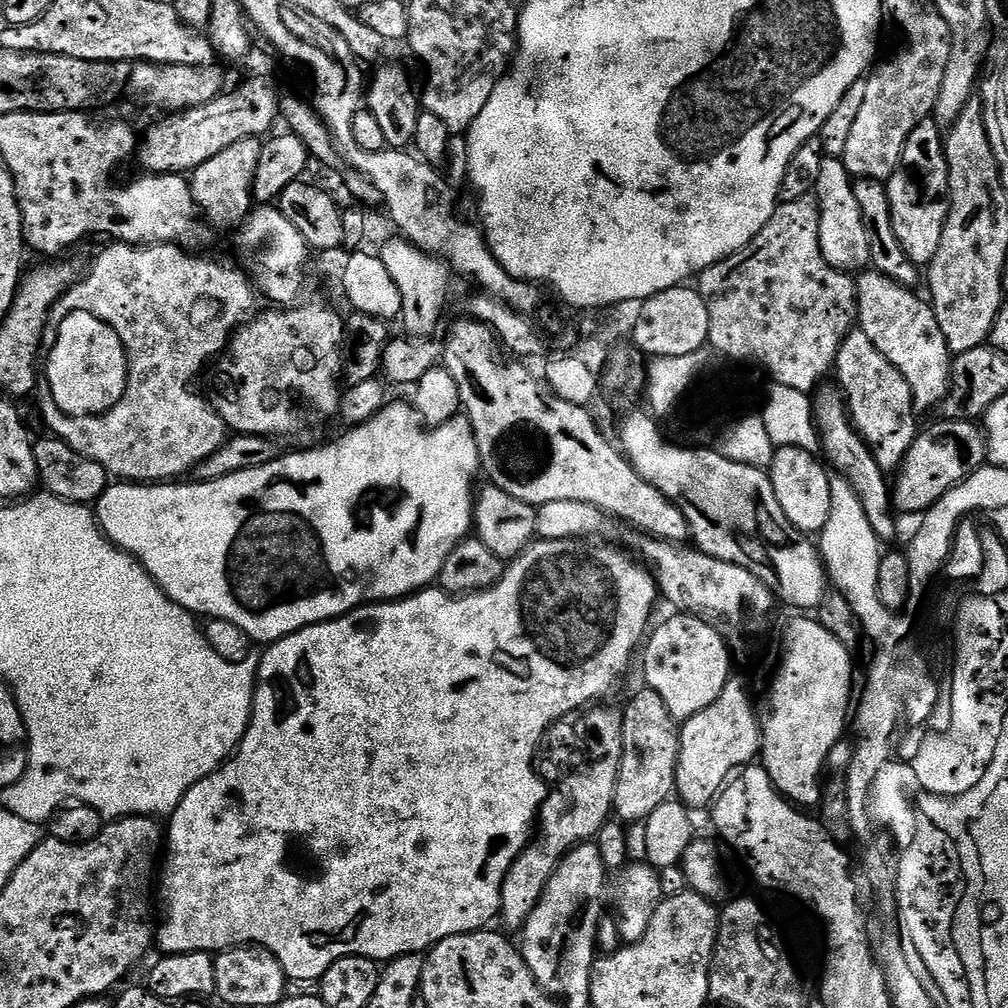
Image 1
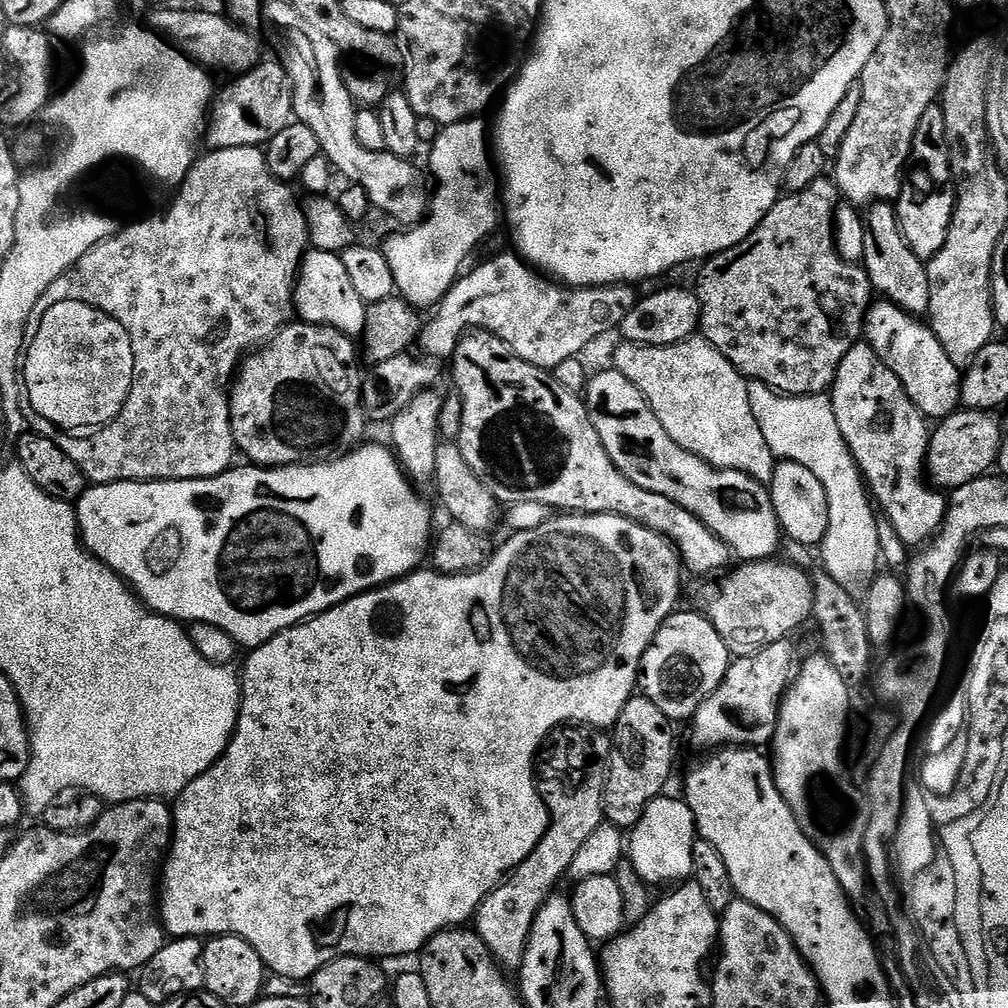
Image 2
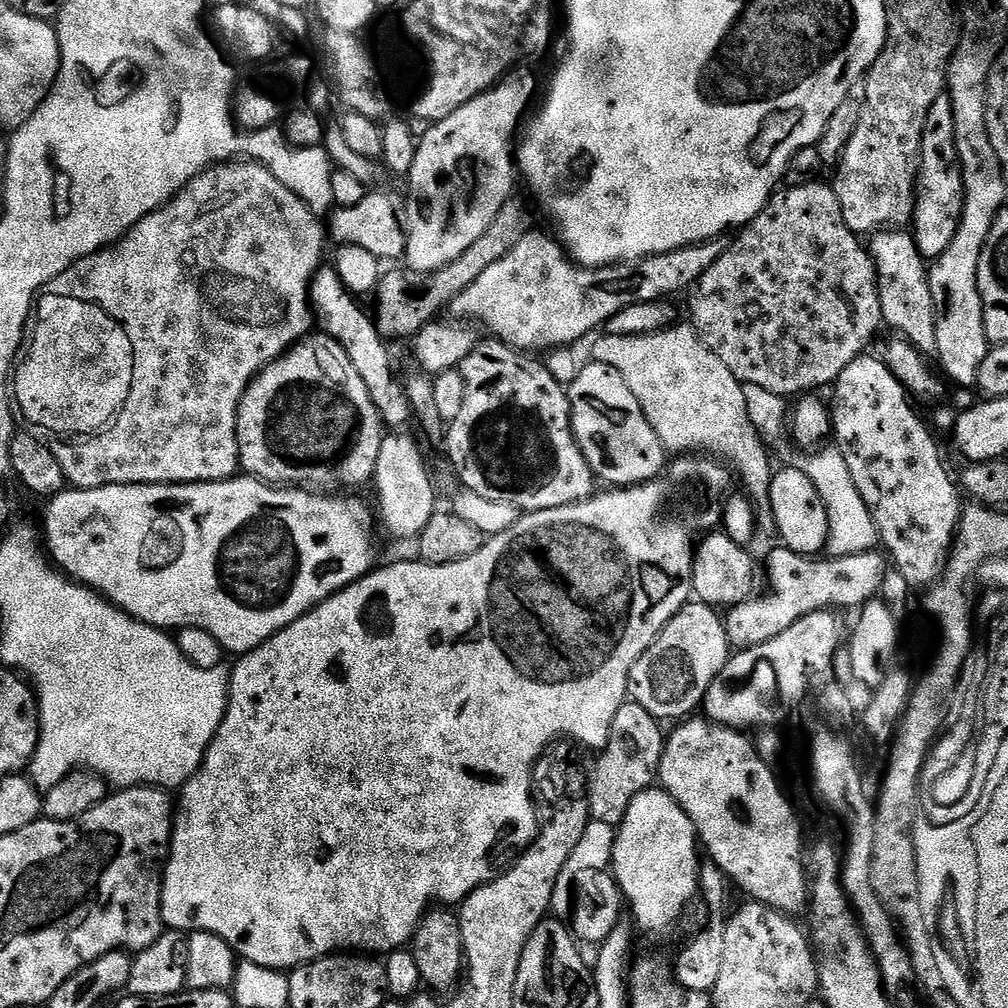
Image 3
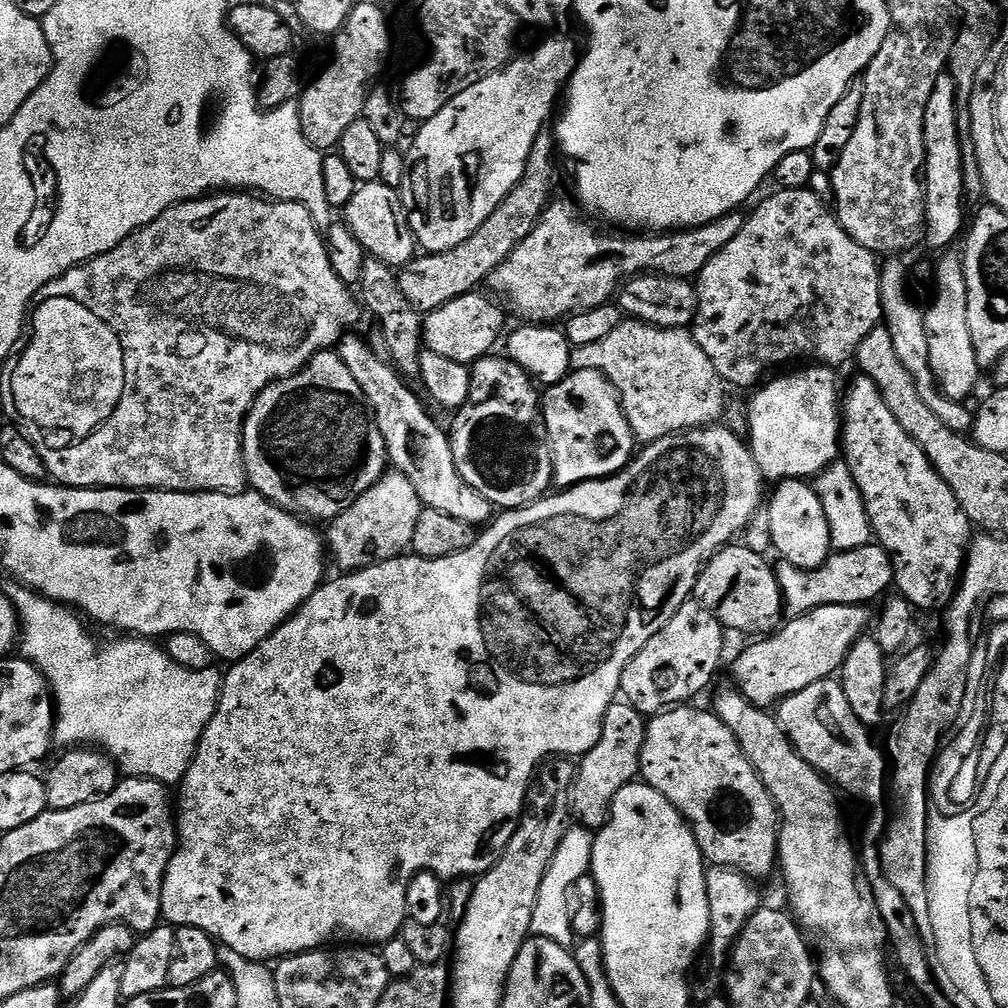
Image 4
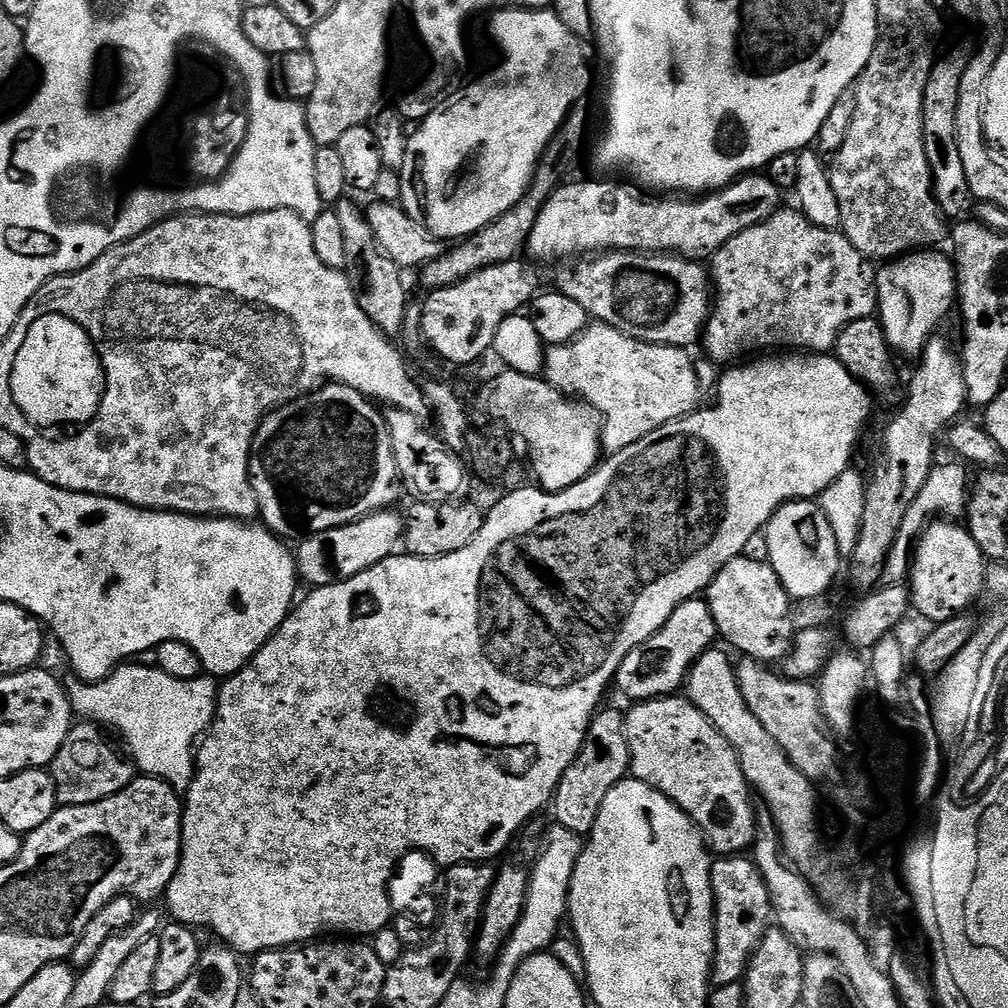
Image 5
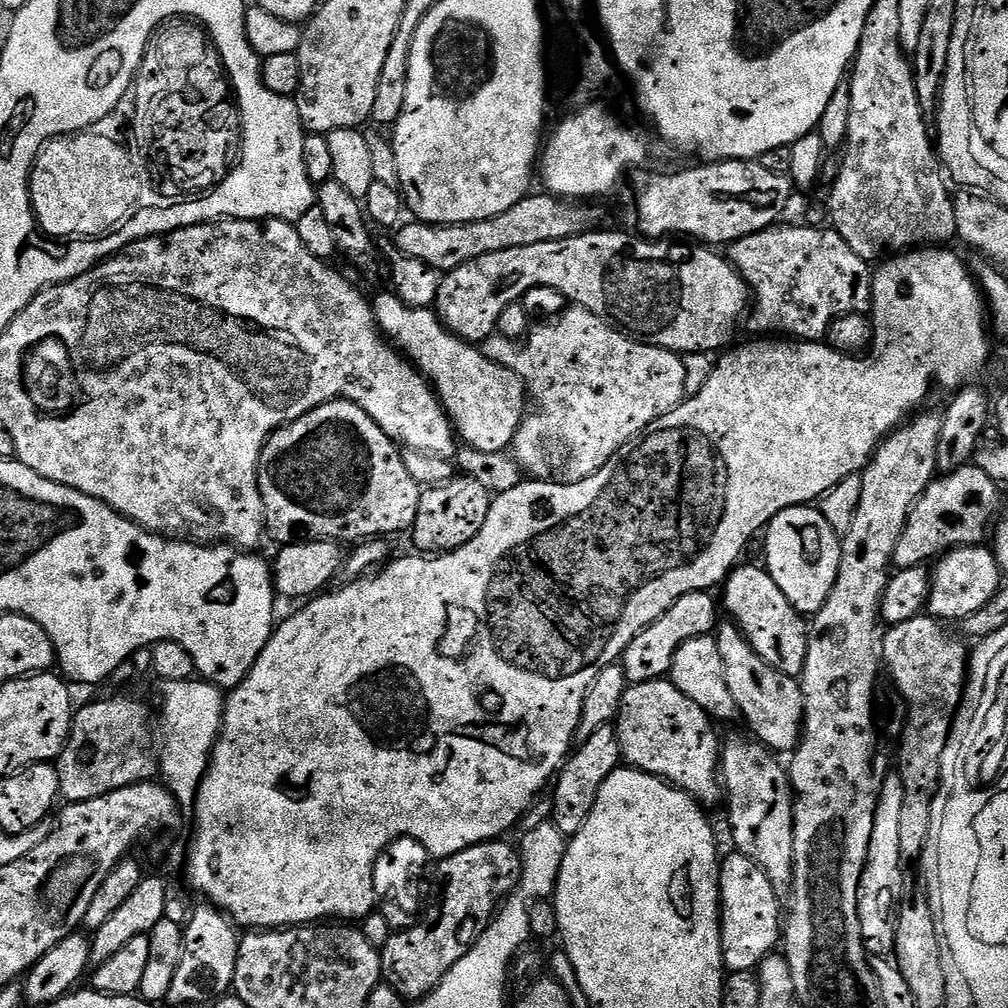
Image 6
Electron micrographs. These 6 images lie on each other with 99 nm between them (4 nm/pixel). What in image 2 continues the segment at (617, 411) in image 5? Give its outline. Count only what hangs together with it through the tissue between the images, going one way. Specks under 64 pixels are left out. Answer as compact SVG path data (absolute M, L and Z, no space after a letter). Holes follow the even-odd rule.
M699 334L676 345L652 346L620 342L613 354L615 371L626 374L654 410L662 430L711 468L738 470L760 484L771 485L777 459L766 446L750 410L748 380Z

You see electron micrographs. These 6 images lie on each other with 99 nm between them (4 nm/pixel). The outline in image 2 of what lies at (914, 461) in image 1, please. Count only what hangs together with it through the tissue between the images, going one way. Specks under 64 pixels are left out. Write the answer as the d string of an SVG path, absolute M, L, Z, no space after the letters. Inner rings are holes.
M957 410L931 429L926 476L937 489L964 490L975 485L979 476L984 478L989 475L987 472L997 463L1002 443L1000 424L994 417L992 412Z

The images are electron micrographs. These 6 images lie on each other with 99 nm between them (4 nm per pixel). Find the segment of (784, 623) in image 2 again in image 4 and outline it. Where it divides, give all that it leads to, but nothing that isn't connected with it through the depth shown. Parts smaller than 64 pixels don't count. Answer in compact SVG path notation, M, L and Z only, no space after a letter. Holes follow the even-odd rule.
M876 542L849 552L833 551L828 561L817 568L795 568L790 563L780 562L775 565L774 571L776 581L780 583L780 593L784 595L784 608L792 618L831 604L868 606L871 605L871 600L879 601L894 584L892 558Z

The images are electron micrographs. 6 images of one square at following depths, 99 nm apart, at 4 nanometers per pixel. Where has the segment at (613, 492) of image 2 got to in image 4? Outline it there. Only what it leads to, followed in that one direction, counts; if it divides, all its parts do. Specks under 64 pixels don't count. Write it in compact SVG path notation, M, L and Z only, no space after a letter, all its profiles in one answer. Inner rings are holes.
M489 354L470 368L468 400L455 409L450 427L458 474L500 510L523 508L543 499L553 487L552 444L537 385L522 366ZM725 546L708 561L696 579L695 599L706 606L725 629L771 634L781 627L780 612L782 616L784 608L784 595L780 593L773 565L768 565L752 548L736 547Z

